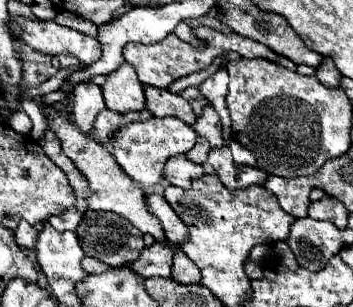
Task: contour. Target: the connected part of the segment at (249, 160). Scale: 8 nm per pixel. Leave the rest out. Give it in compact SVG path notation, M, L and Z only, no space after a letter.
M230 141L228 147L230 147L232 157L234 157L234 161L236 161L238 165L250 165L250 167L256 167L254 155L252 155L244 145L240 145L238 141Z

